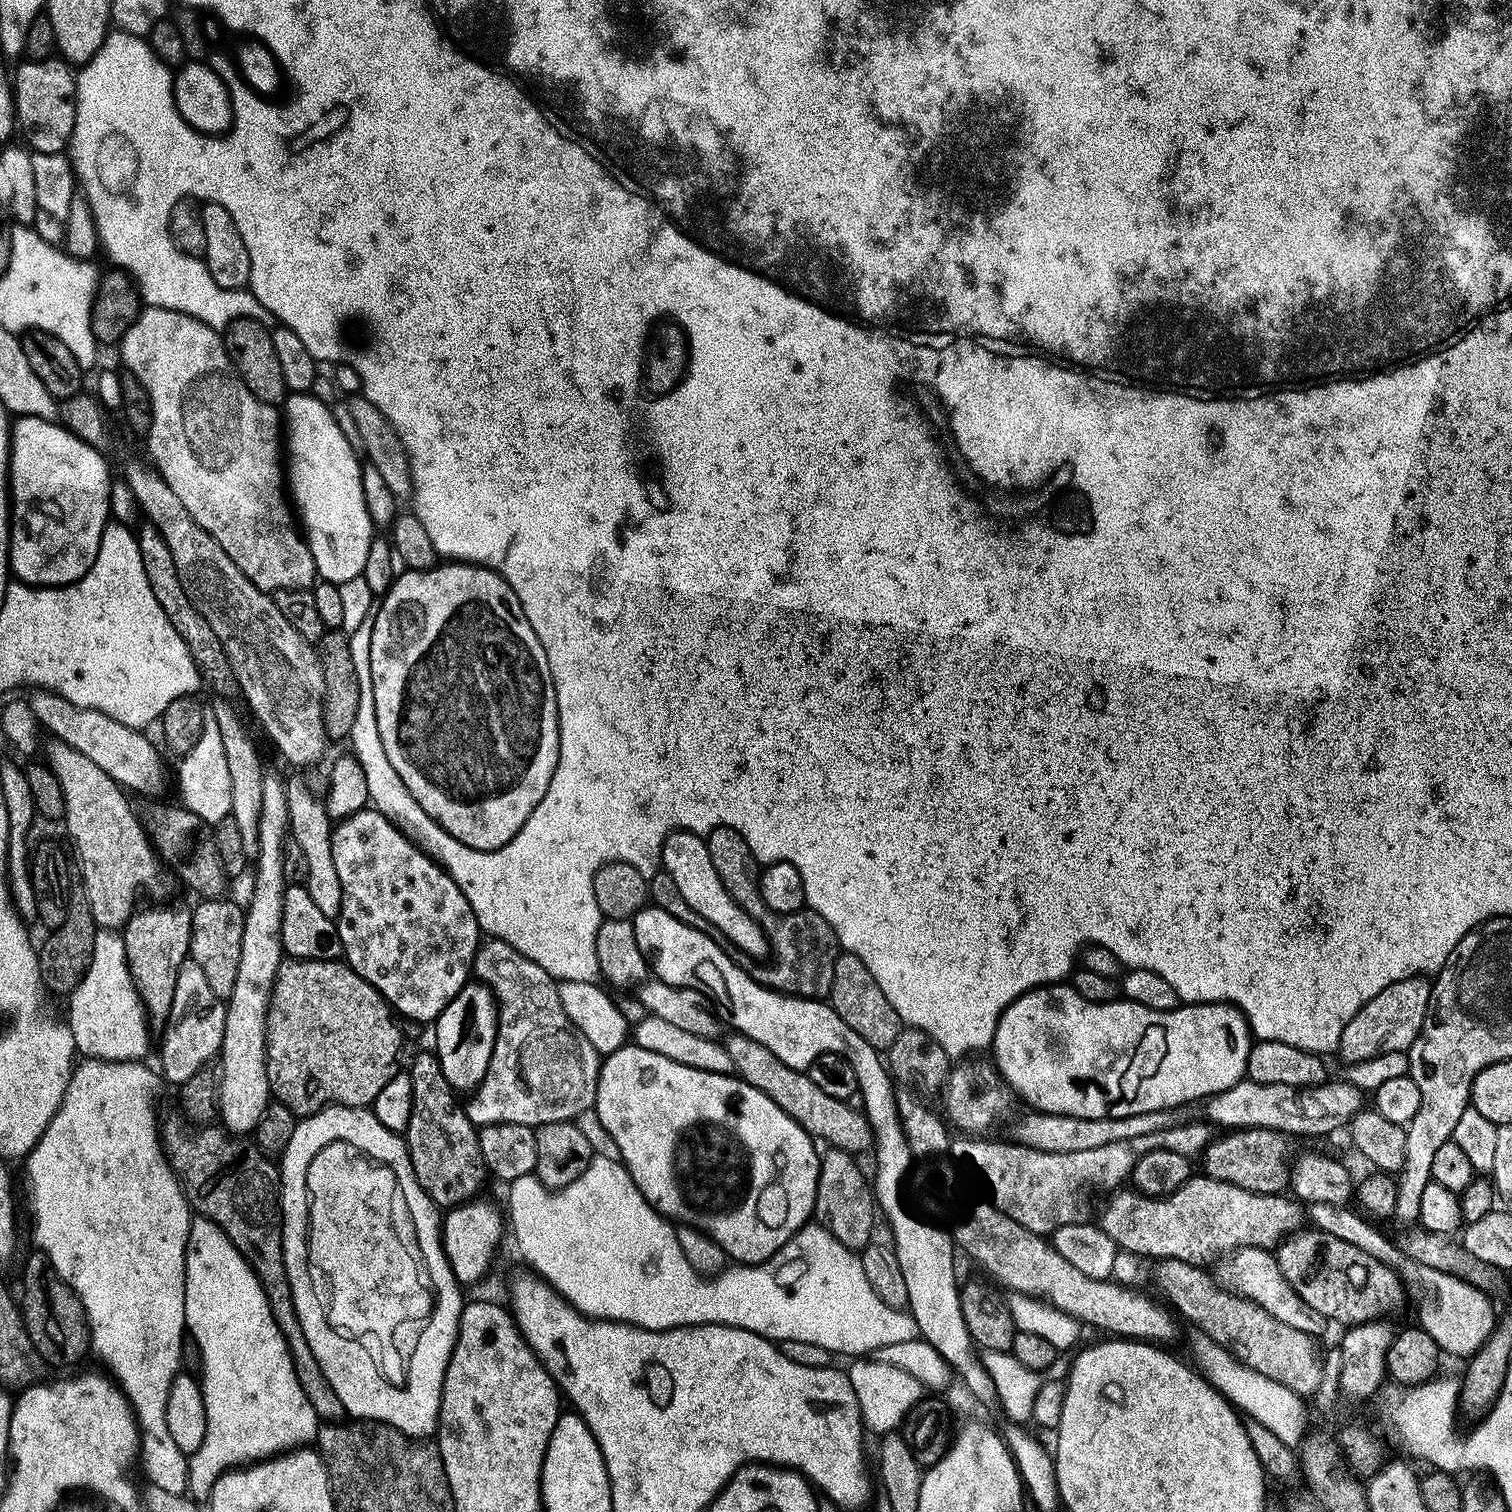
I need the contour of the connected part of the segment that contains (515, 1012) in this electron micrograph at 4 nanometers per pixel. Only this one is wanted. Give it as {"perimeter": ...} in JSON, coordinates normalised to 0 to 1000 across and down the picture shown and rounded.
{"perimeter":[[[325,620],[321,621],[317,626],[315,628],[315,634],[312,636],[312,642],[317,650],[322,651],[325,653],[325,658],[328,660],[328,670],[331,673],[329,673],[329,684],[327,689],[327,697],[324,700],[324,705],[321,708],[317,719],[315,720],[313,724],[310,727],[313,728],[309,728],[308,730],[308,735],[311,742],[315,745],[321,743],[342,743],[343,745],[351,745],[355,747],[358,746],[360,743],[366,743],[372,741],[380,741],[382,739],[384,739],[381,738],[385,737],[388,733],[390,735],[394,729],[394,722],[396,721],[398,698],[397,696],[393,694],[393,692],[390,692],[390,689],[388,689],[388,684],[385,684],[385,681],[382,681],[382,679],[380,679],[380,676],[377,676],[374,668],[372,668],[372,660],[370,659],[368,649],[366,648],[364,644],[361,644],[361,642],[358,642],[358,639],[351,636],[351,634],[345,632],[344,630],[340,628],[340,626],[337,626],[334,622],[326,622]]]}

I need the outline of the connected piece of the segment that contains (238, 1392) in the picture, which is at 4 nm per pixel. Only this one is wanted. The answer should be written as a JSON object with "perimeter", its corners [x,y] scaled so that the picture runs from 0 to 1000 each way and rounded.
{"perimeter":[[[135,804],[128,805],[126,816],[124,817],[122,875],[125,883],[131,888],[132,905],[135,907],[135,910],[132,911],[132,919],[136,927],[136,951],[134,956],[125,962],[124,989],[135,996],[140,993],[142,980],[144,980],[147,974],[154,970],[171,967],[188,959],[206,956],[213,940],[208,930],[205,930],[205,925],[200,922],[193,897],[185,878],[180,871],[180,864],[177,862],[172,846],[168,844],[166,837],[149,815]]]}

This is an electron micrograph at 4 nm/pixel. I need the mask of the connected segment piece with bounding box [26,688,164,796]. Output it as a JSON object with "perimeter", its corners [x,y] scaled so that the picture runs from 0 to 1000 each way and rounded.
{"perimeter":[[[30,455],[19,457],[17,462],[22,470],[24,478],[32,485],[32,487],[44,491],[44,493],[49,493],[52,499],[57,499],[62,507],[70,509],[75,517],[85,524],[96,524],[101,526],[108,519],[108,508],[106,506],[106,500],[103,495],[95,487],[96,485],[91,481],[87,481],[81,478],[75,478],[70,472],[65,470],[60,470],[46,464],[44,462],[32,458]]]}

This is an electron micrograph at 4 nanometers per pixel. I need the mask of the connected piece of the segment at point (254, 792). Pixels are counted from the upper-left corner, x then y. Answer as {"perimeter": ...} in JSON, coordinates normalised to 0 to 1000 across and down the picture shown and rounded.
{"perimeter":[[[144,462],[139,470],[144,478],[144,482],[147,487],[149,498],[150,507],[153,518],[153,532],[152,539],[156,542],[156,546],[160,554],[160,561],[164,567],[168,567],[171,562],[171,544],[173,543],[173,536],[173,517],[175,510],[173,509],[172,499],[157,470],[150,462]]]}

